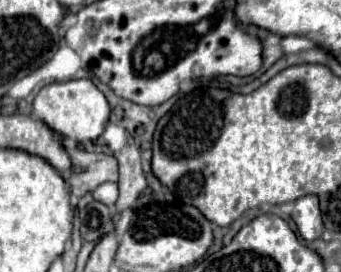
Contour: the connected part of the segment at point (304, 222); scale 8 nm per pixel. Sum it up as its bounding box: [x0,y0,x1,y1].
[292,195,324,241]

